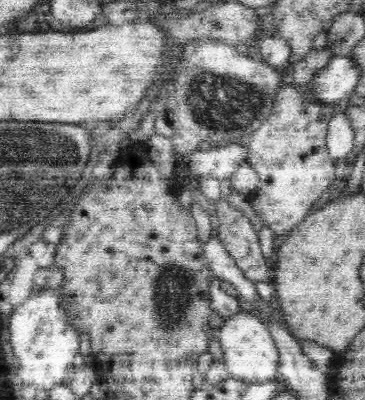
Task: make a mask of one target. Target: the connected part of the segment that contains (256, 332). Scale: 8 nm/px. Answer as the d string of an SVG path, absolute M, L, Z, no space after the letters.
M240 309L236 315L226 317L225 324L218 329L226 373L246 383L280 382L278 373L278 348L269 327L258 316Z

